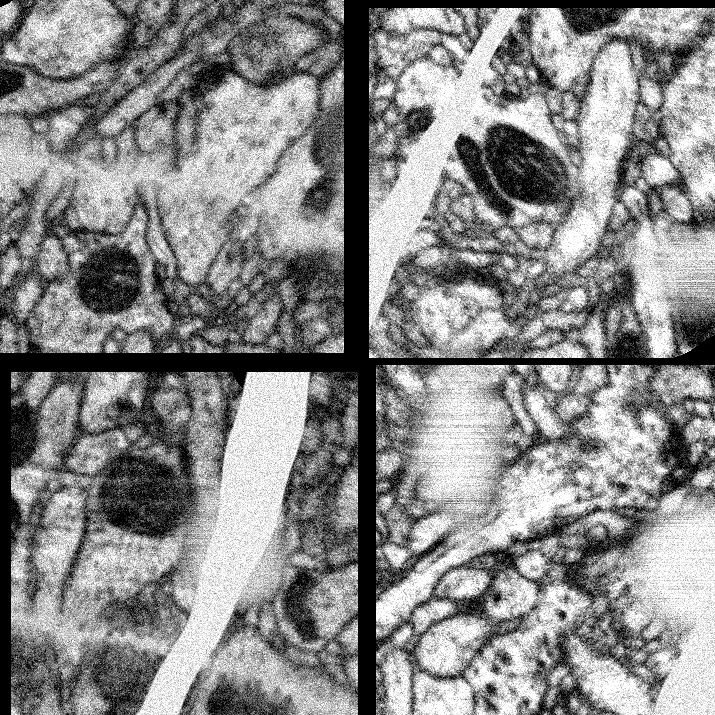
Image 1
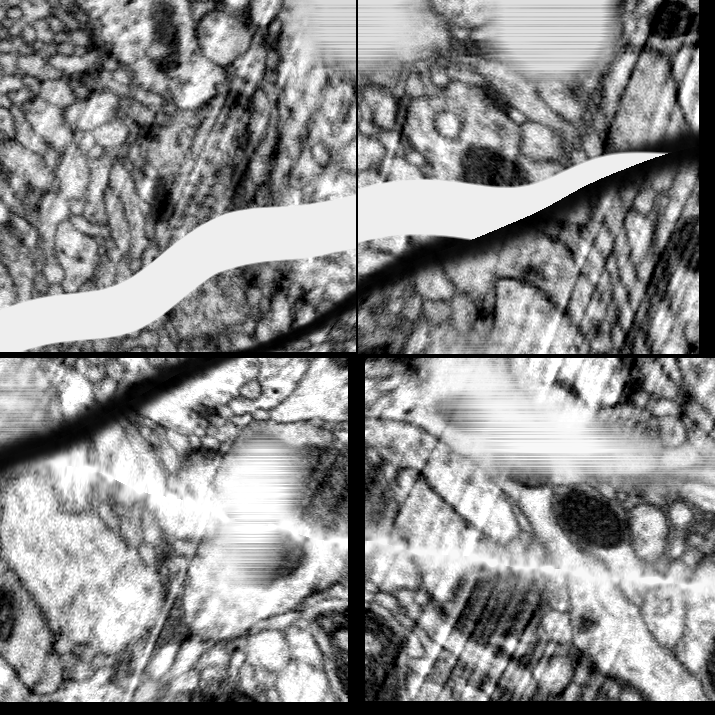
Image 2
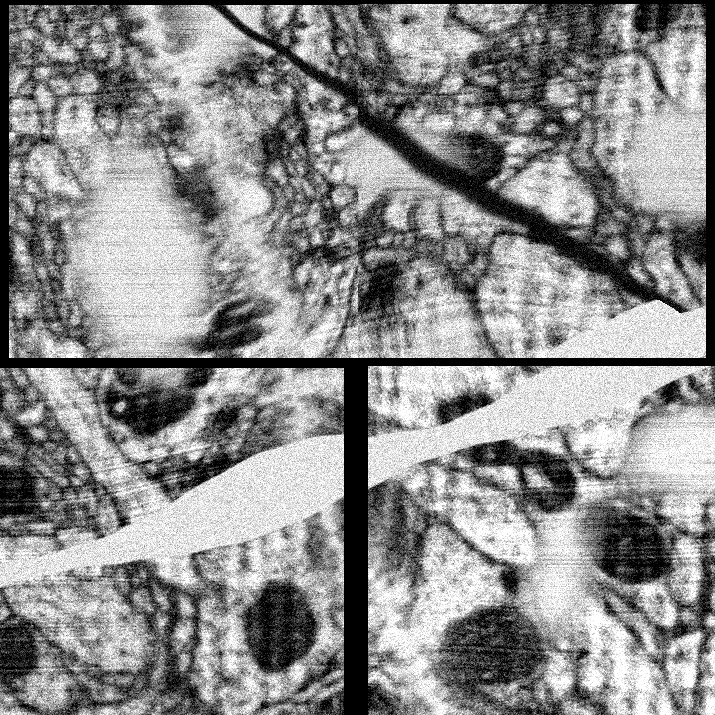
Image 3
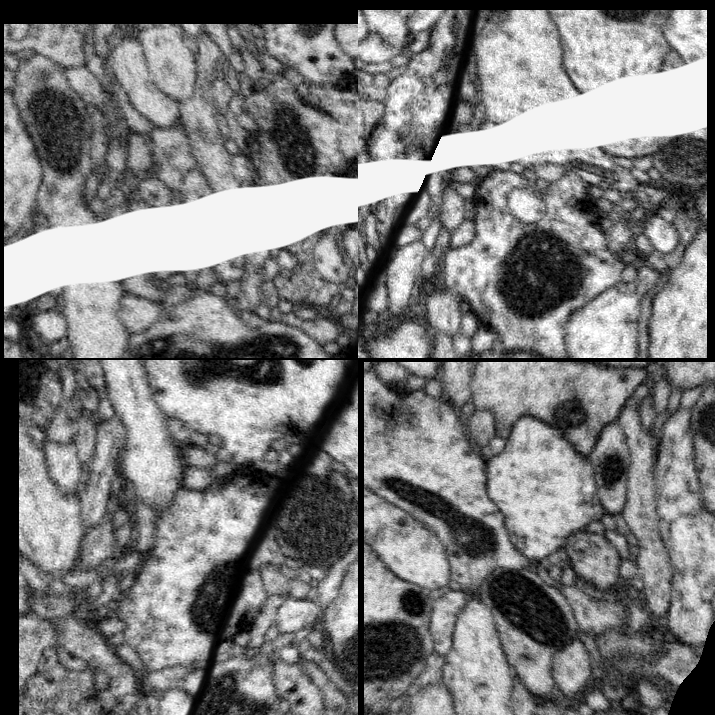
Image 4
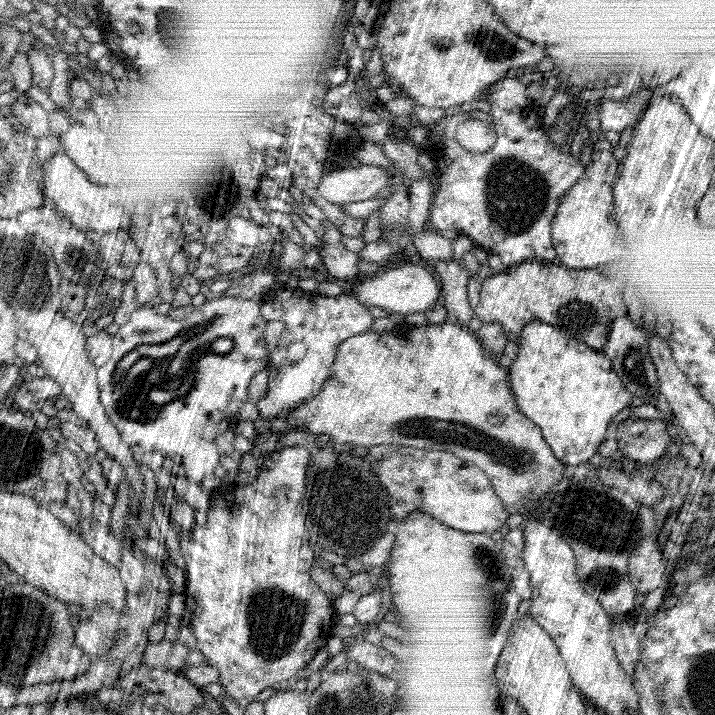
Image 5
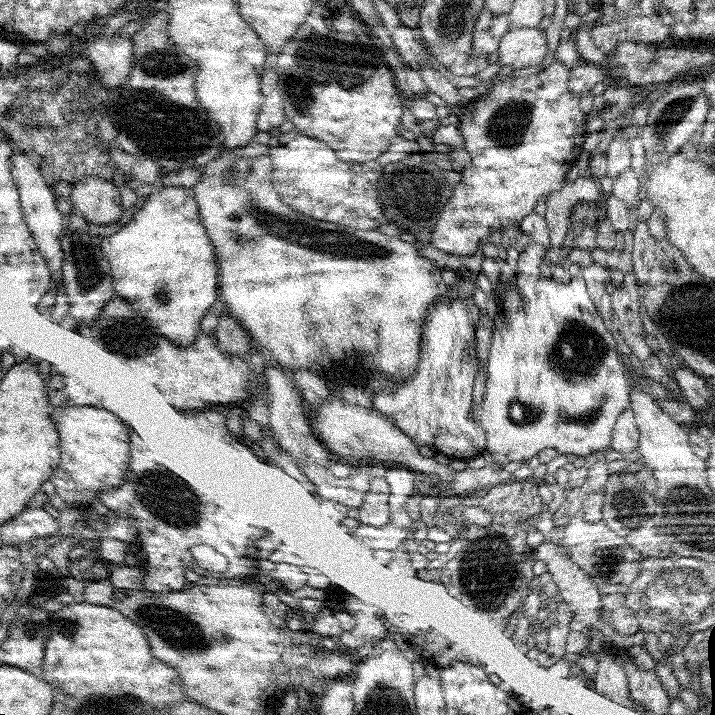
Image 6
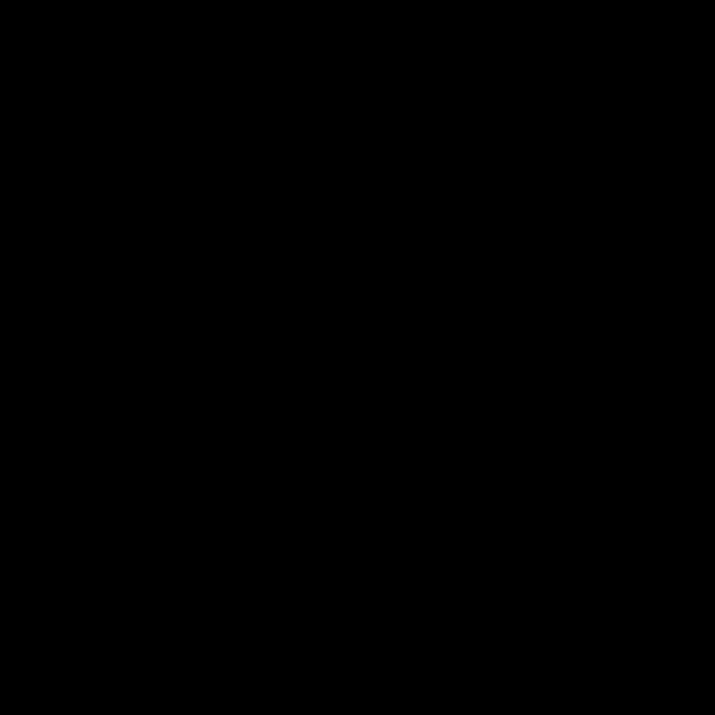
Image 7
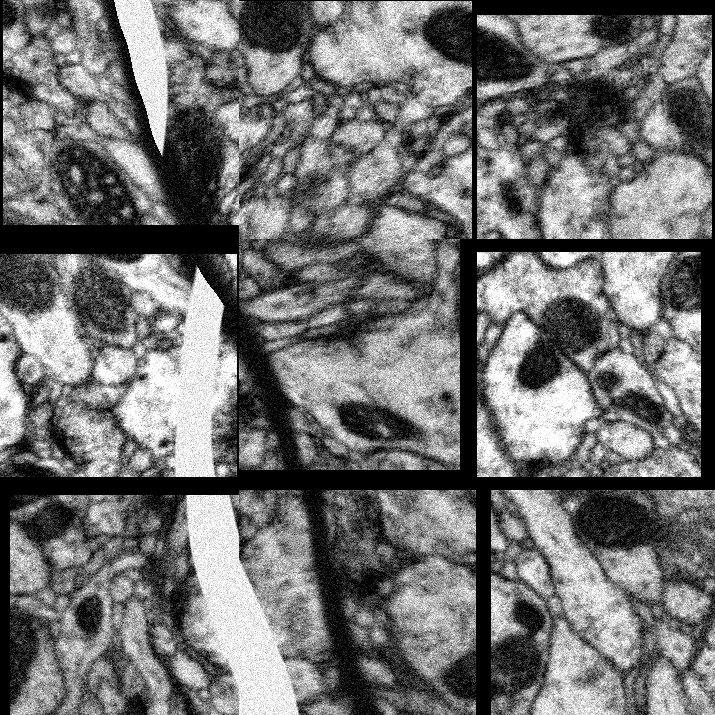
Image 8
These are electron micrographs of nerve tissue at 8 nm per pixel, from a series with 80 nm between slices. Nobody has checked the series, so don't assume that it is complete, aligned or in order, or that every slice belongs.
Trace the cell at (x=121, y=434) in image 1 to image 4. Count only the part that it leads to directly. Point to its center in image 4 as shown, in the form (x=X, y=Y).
(x=446, y=606)

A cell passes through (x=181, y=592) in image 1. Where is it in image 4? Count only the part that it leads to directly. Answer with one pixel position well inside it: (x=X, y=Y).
(x=295, y=614)

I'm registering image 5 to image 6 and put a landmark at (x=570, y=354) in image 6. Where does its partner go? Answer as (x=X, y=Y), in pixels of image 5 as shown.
(x=150, y=400)

